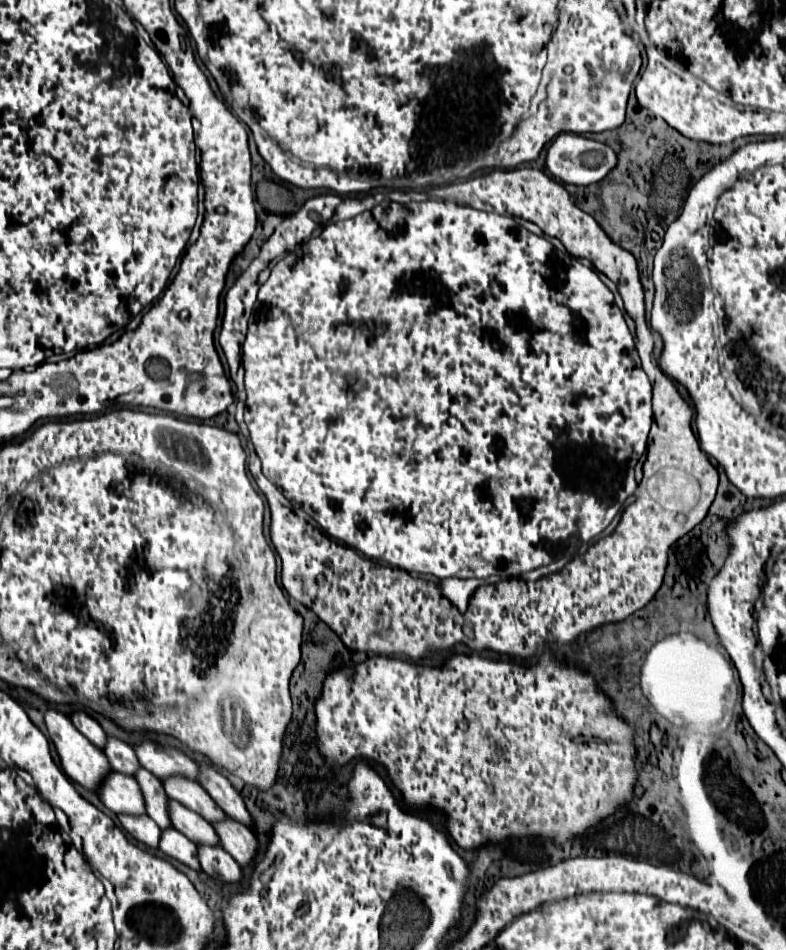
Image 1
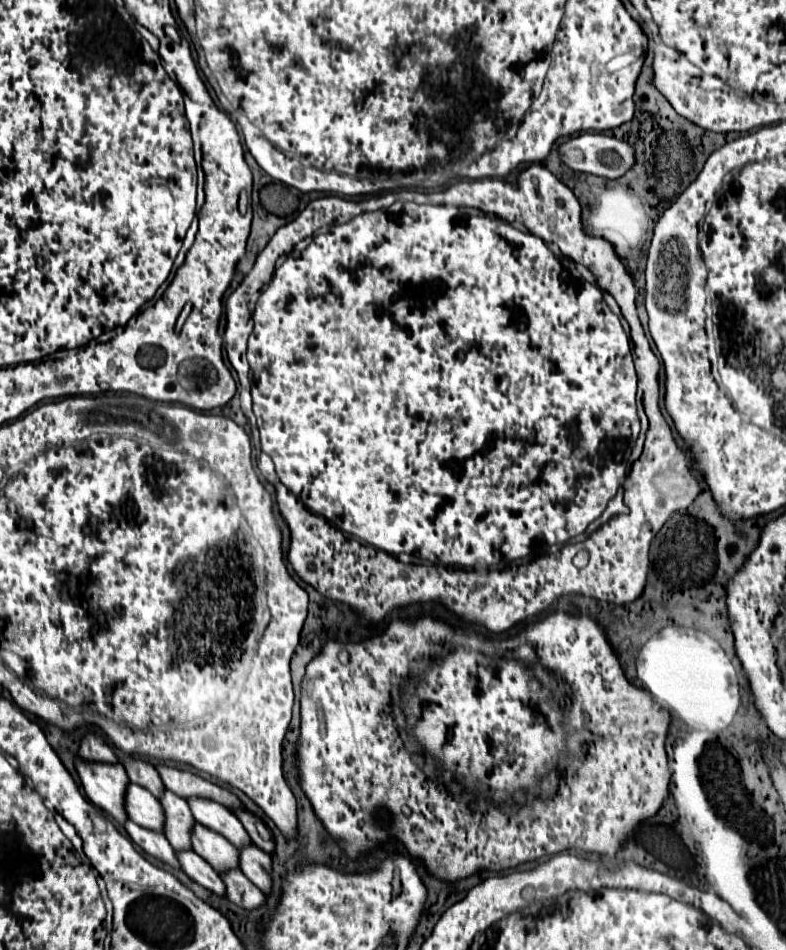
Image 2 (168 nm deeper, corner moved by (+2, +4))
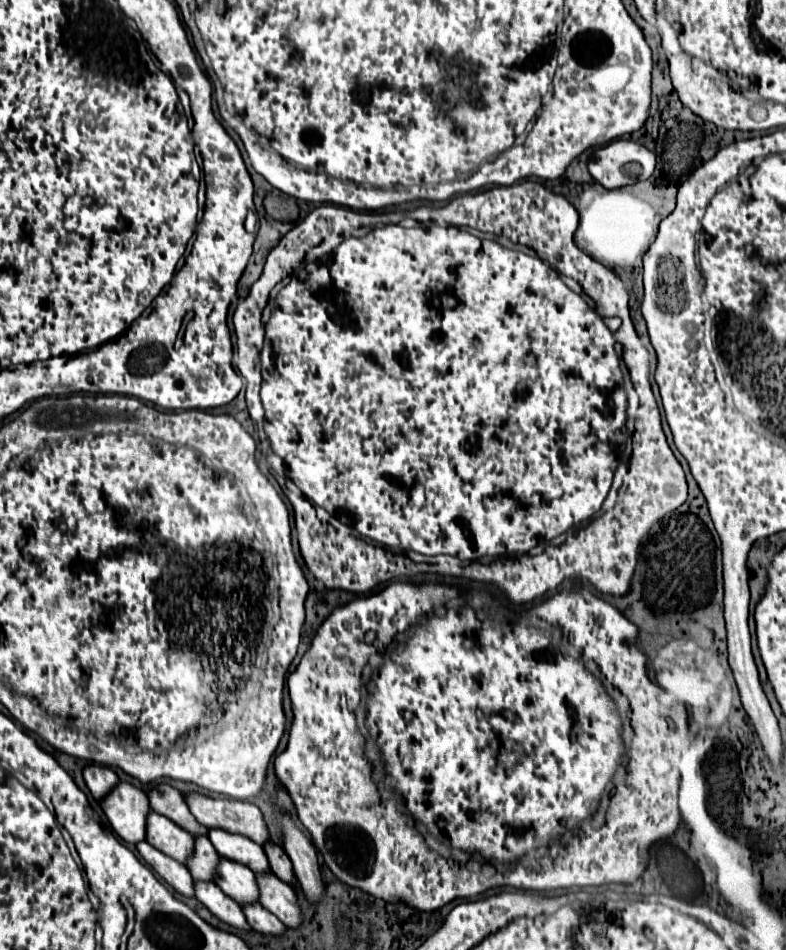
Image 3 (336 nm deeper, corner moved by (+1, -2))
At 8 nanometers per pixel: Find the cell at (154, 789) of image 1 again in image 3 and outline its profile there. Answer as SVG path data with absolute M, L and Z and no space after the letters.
M206 835L194 837L194 851L186 859L186 867L194 879L210 879L210 871L214 871L214 859L218 853L214 851L210 839Z

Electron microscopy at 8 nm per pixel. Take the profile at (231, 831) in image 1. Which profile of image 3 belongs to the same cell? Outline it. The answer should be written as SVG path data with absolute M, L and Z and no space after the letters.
M272 871L256 873L256 883L260 891L260 903L270 913L274 913L284 925L298 927L300 907L298 907L294 889L282 879L278 879Z

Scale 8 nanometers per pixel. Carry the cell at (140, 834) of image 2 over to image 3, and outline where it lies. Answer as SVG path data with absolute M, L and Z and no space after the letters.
M140 841L136 843L138 853L144 857L144 861L166 881L170 883L178 893L186 895L186 897L194 897L194 889L192 889L192 875L190 871L178 863L176 859L164 855L162 851L158 851L156 847L152 847L148 841Z

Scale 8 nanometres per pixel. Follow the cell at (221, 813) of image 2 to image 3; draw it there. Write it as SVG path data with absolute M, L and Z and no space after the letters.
M208 829L208 839L220 855L230 855L230 859L238 859L238 863L246 863L252 871L268 871L268 859L260 845L252 839L246 839L236 833L228 833L224 829Z

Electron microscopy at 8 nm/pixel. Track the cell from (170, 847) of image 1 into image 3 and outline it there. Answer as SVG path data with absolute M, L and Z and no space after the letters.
M194 881L194 895L224 923L238 929L250 929L246 923L246 917L242 915L242 907L232 897L228 897L216 883Z

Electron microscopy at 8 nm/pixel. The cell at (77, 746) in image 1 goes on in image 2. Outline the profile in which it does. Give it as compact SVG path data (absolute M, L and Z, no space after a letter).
M77 759L77 773L89 801L109 813L119 825L125 825L129 819L125 817L125 785L129 785L125 767L121 763L103 765Z

